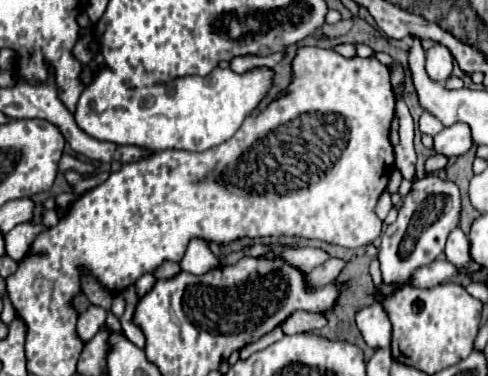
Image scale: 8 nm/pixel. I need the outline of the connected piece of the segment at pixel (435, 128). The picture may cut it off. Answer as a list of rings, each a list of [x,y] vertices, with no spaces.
[[[422,112],[420,122],[418,122],[418,128],[420,128],[422,134],[436,136],[444,126],[442,126],[442,122],[440,122],[436,116],[432,116],[432,114],[428,114],[428,112]]]

